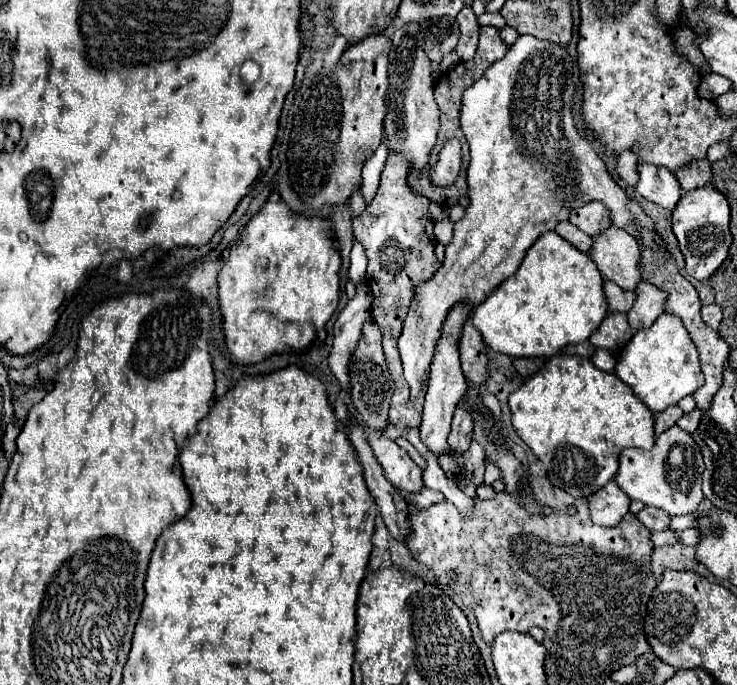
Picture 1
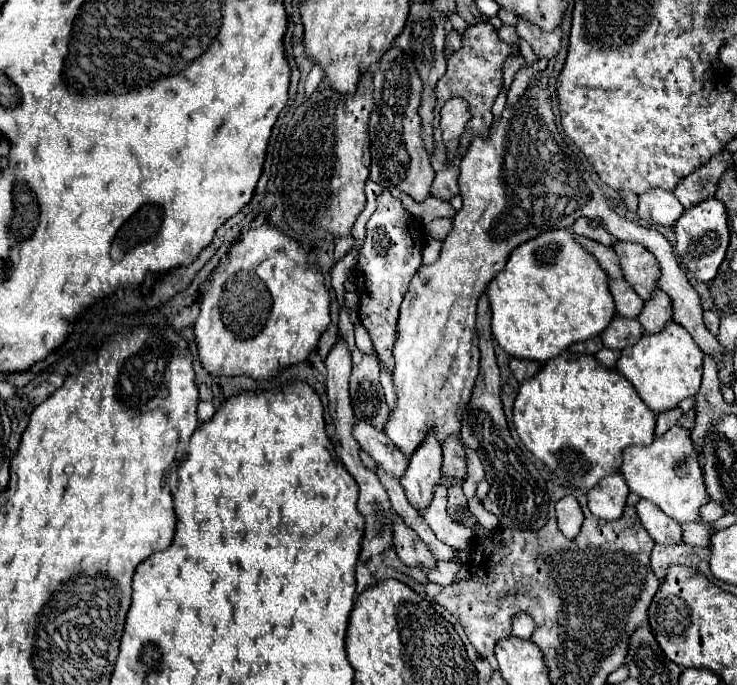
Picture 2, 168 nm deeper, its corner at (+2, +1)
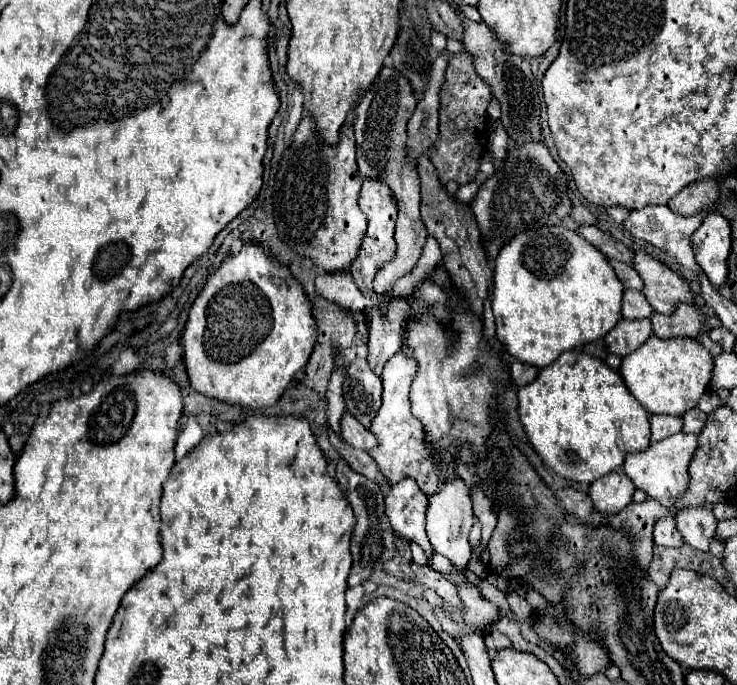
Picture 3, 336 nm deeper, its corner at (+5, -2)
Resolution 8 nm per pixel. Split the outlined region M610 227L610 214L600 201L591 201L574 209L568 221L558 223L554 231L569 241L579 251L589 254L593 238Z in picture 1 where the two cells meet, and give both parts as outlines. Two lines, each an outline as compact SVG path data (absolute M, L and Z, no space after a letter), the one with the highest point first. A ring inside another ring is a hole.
M591 201L579 209L574 209L568 220L592 238L604 233L610 227L609 211L600 201Z
M569 220L558 223L554 231L561 235L563 239L569 241L574 247L577 247L579 251L587 254L591 252L594 245L593 238L583 233L583 231L571 224Z

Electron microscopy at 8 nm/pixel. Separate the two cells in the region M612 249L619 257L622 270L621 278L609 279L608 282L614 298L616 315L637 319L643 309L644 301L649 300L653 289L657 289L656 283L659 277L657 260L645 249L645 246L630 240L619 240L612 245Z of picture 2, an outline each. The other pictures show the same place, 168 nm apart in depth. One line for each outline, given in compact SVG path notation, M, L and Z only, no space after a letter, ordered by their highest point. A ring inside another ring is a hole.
M619 240L612 245L619 257L622 278L643 301L649 300L653 289L657 289L658 263L645 246L630 240Z
M624 278L609 279L609 290L613 295L616 315L636 318L643 309L644 301L635 290L626 284Z

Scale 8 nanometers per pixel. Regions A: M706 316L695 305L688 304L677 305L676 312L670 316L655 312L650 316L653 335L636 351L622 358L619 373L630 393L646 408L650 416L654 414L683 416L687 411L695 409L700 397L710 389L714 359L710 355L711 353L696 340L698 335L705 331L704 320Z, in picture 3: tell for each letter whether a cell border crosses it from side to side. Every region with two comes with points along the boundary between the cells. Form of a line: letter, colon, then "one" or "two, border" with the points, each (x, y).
A: two, border (653, 334), (661, 338), (688, 336), (695, 340)

